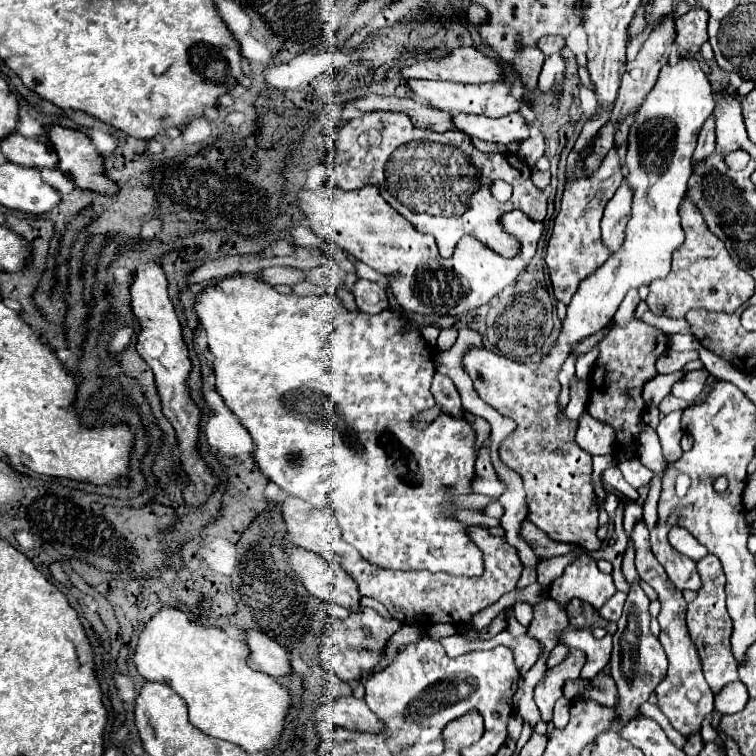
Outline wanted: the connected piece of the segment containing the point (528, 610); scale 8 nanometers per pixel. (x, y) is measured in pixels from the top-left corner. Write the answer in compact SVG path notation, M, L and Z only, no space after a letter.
M517 603L515 605L515 619L523 626L528 627L533 619L533 606L527 603Z

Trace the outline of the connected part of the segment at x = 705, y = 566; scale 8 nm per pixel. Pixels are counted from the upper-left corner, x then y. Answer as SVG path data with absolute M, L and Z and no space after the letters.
M707 555L701 561L697 561L697 569L699 575L703 579L703 587L697 593L697 599L689 603L687 607L687 625L691 631L691 639L695 641L697 649L699 649L699 657L703 663L703 675L711 687L711 691L717 695L727 683L739 681L737 677L737 663L731 655L731 647L729 647L729 637L733 631L733 623L727 611L725 604L726 577L721 567L721 561L715 555Z

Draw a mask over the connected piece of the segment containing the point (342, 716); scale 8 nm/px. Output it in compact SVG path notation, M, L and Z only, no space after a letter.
M339 697L335 703L331 703L331 719L345 727L345 729L355 729L355 731L369 731L369 733L377 733L383 729L383 723L379 721L379 717L375 717L367 703L361 699L351 697Z

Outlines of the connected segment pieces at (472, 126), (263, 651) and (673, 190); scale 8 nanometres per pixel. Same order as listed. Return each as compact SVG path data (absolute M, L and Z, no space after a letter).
M459 113L453 117L453 125L455 129L467 133L469 137L501 145L509 145L513 141L525 141L529 137L527 121L519 113L507 115L503 119L487 119L483 115Z
M255 629L247 631L247 645L251 649L251 667L273 677L291 675L289 651L283 645Z
M679 59L677 65L665 65L661 69L655 87L639 107L635 123L629 129L625 181L631 183L635 195L633 215L625 227L625 239L619 251L579 283L579 289L567 307L561 335L551 347L551 353L539 365L539 373L561 369L573 345L607 327L631 287L637 289L641 285L649 285L669 273L671 255L675 247L683 243L679 205L687 191L687 179L691 177L691 157L701 125L713 109L715 97L711 83L695 59Z

